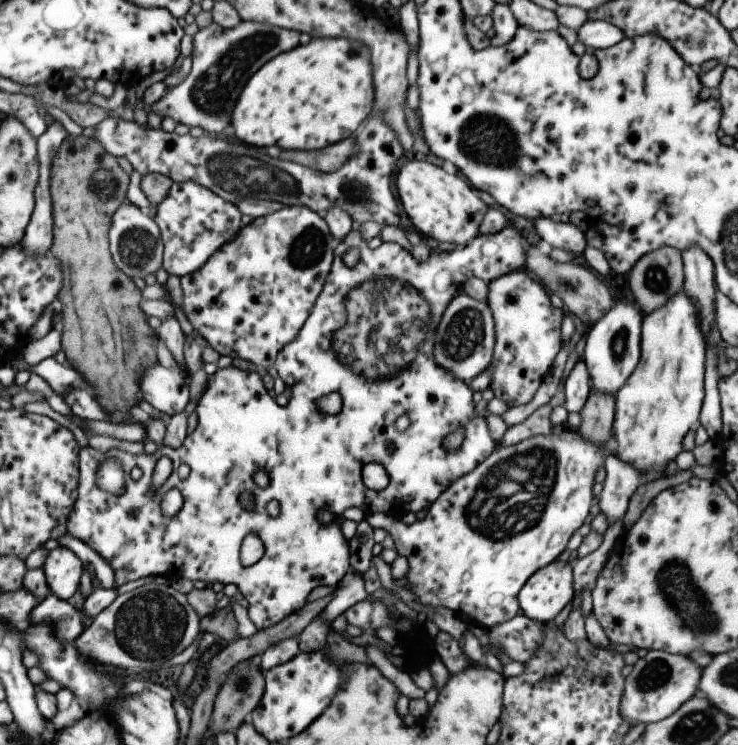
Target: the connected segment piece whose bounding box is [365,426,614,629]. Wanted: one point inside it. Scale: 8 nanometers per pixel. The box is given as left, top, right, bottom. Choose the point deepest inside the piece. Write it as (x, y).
(484, 535)

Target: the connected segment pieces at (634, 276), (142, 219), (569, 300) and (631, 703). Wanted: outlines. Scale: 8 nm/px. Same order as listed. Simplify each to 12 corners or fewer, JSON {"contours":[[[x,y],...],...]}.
{"contours":[[[661,247],[626,274],[649,314],[682,287],[681,251]],[[124,201],[107,231],[113,264],[127,278],[161,267],[160,232]],[[526,245],[524,268],[580,327],[614,305],[581,264]],[[647,651],[624,678],[629,726],[671,716],[697,692],[687,655]]]}

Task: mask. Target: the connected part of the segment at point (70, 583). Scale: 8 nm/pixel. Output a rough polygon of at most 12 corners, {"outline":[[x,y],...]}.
{"outline":[[65,547],[47,551],[48,589],[72,601],[83,563]]}

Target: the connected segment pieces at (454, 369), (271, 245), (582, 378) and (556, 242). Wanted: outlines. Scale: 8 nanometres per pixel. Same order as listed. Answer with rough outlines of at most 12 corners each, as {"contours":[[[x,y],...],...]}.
{"contours":[[[456,294],[433,322],[435,364],[468,384],[489,367],[486,302]],[[286,205],[196,271],[181,308],[221,357],[273,366],[336,242]],[[580,354],[563,384],[563,408],[580,412],[589,389]],[[535,218],[532,226],[552,248],[581,256],[585,236],[571,223]]]}

